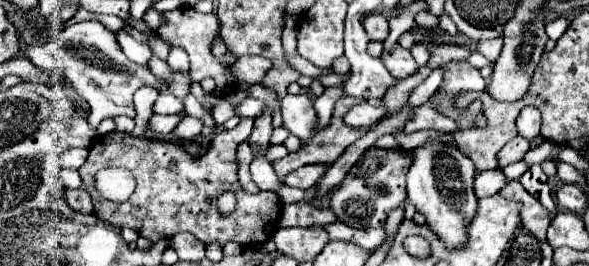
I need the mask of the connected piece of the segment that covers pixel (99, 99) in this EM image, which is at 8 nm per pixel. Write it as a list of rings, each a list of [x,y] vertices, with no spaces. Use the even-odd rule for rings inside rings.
[[[100,22],[72,24],[66,30],[62,30],[62,38],[56,38],[50,44],[44,44],[44,46],[26,48],[26,56],[30,58],[30,62],[34,66],[48,70],[48,72],[58,72],[72,84],[72,88],[90,106],[88,124],[92,128],[98,128],[98,124],[104,118],[112,118],[112,116],[118,116],[118,114],[134,118],[136,112],[134,112],[132,96],[140,86],[154,86],[160,92],[168,90],[174,96],[178,96],[180,100],[184,100],[184,96],[188,94],[188,88],[192,84],[190,76],[180,74],[180,72],[174,74],[174,78],[170,80],[168,86],[162,84],[160,80],[156,80],[146,66],[140,66],[140,64],[128,60],[128,56],[118,46],[114,32],[108,30],[106,26],[102,26]]]

